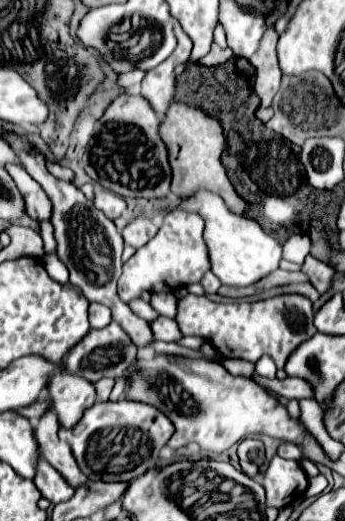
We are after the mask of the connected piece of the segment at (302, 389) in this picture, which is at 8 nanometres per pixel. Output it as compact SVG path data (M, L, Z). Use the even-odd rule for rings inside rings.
M253 375L253 379L255 379L261 387L265 387L265 389L269 389L269 391L273 391L275 395L281 395L281 397L285 397L285 399L305 399L305 397L313 397L311 385L307 385L307 381L303 381L301 377L287 377L287 379L279 381L279 379L265 379L265 377Z

